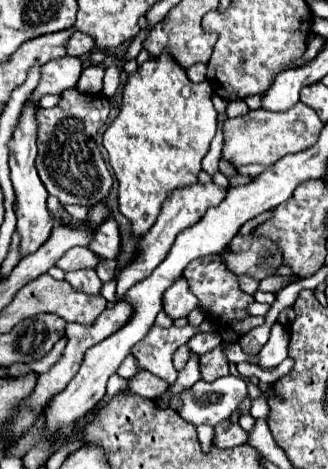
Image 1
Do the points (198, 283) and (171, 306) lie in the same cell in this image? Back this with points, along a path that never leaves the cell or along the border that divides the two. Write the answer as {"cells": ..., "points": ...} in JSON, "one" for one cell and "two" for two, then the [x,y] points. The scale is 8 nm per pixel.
{"cells":"two","points":[[182,278],[185,278],[187,280],[191,293],[193,293],[193,295],[195,295],[195,297],[199,299],[200,307]]}

